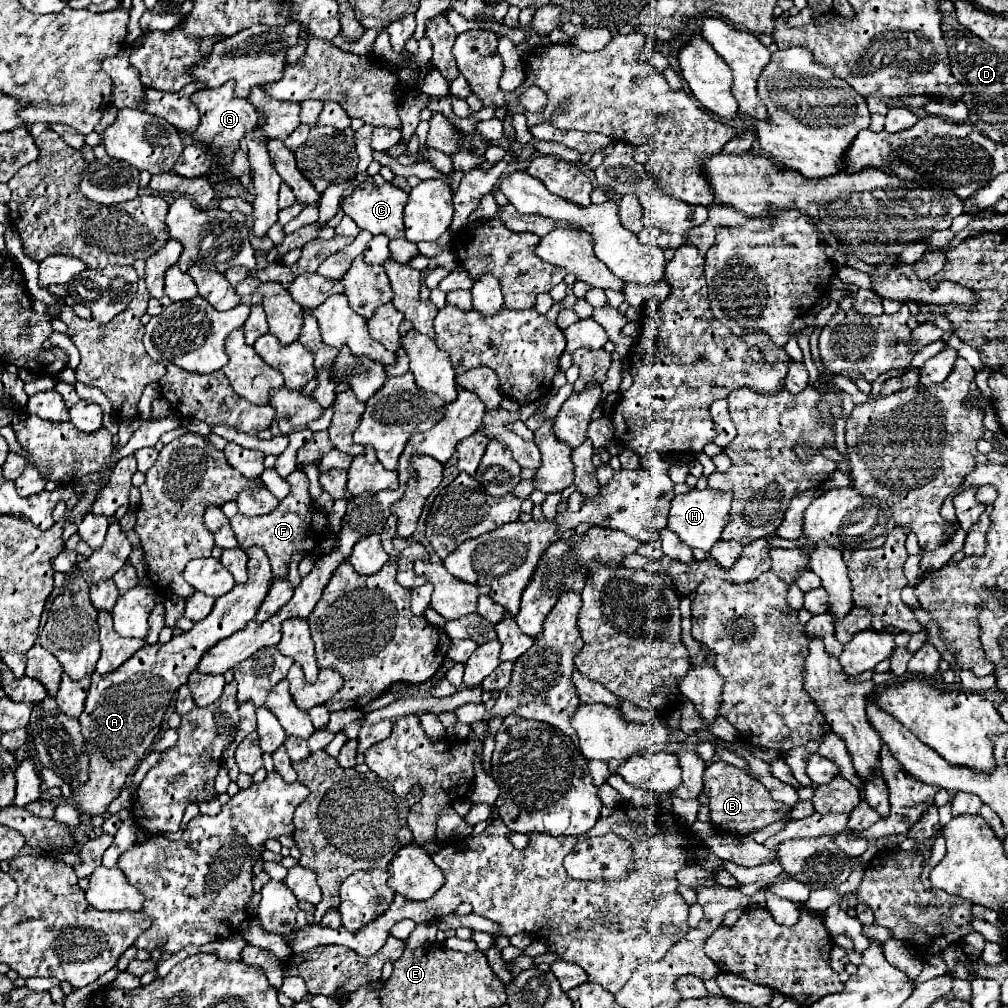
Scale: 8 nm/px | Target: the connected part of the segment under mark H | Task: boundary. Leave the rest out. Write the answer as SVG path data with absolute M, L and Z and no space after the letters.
M690 490L686 494L676 494L670 502L670 512L668 512L668 530L678 534L678 538L690 546L690 548L700 548L700 550L710 550L714 542L720 540L722 528L726 524L726 516L730 510L732 502L732 492L716 492L716 490Z

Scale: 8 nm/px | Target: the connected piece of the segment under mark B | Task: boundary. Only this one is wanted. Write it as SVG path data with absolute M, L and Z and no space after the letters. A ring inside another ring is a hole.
M718 760L706 768L704 790L708 796L712 824L720 826L722 830L726 830L730 834L738 834L738 836L748 836L756 830L762 830L768 824L782 820L792 810L790 806L776 802L760 780L752 778L746 770L736 768L728 762L722 762L722 760Z

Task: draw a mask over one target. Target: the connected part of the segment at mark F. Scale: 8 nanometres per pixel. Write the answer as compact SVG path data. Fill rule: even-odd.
M298 468L290 476L286 476L284 480L290 484L290 492L286 498L280 500L280 504L270 514L264 514L264 516L236 514L230 518L238 546L242 550L258 546L266 552L266 556L270 558L270 568L272 568L274 580L284 578L288 574L288 564L290 564L294 554L300 554L300 556L312 554L318 548L320 538L324 536L324 532L330 526L328 518L316 510L310 494L308 494L308 478L306 478L304 470ZM316 516L320 518L318 522L316 522Z

